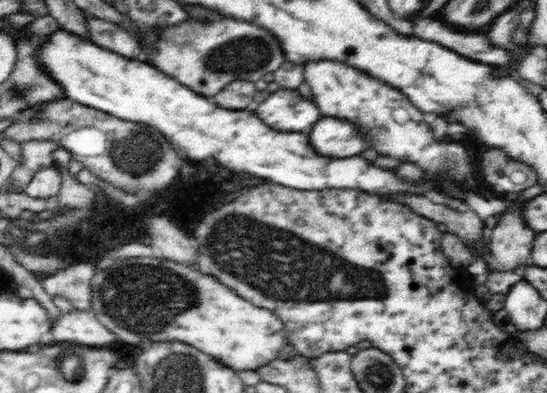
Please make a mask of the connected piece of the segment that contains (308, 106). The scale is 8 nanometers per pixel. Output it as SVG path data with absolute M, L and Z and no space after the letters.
M297 90L272 92L255 110L269 127L287 132L308 132L322 116L314 101L301 97Z

